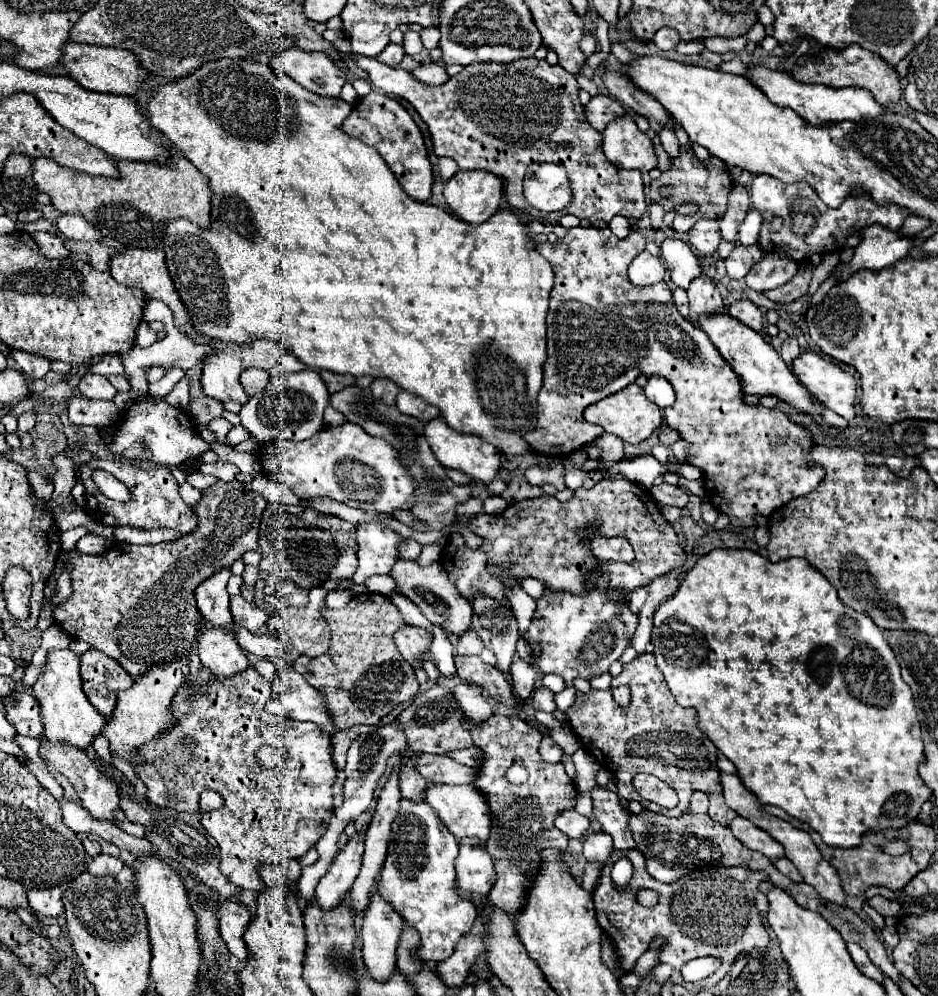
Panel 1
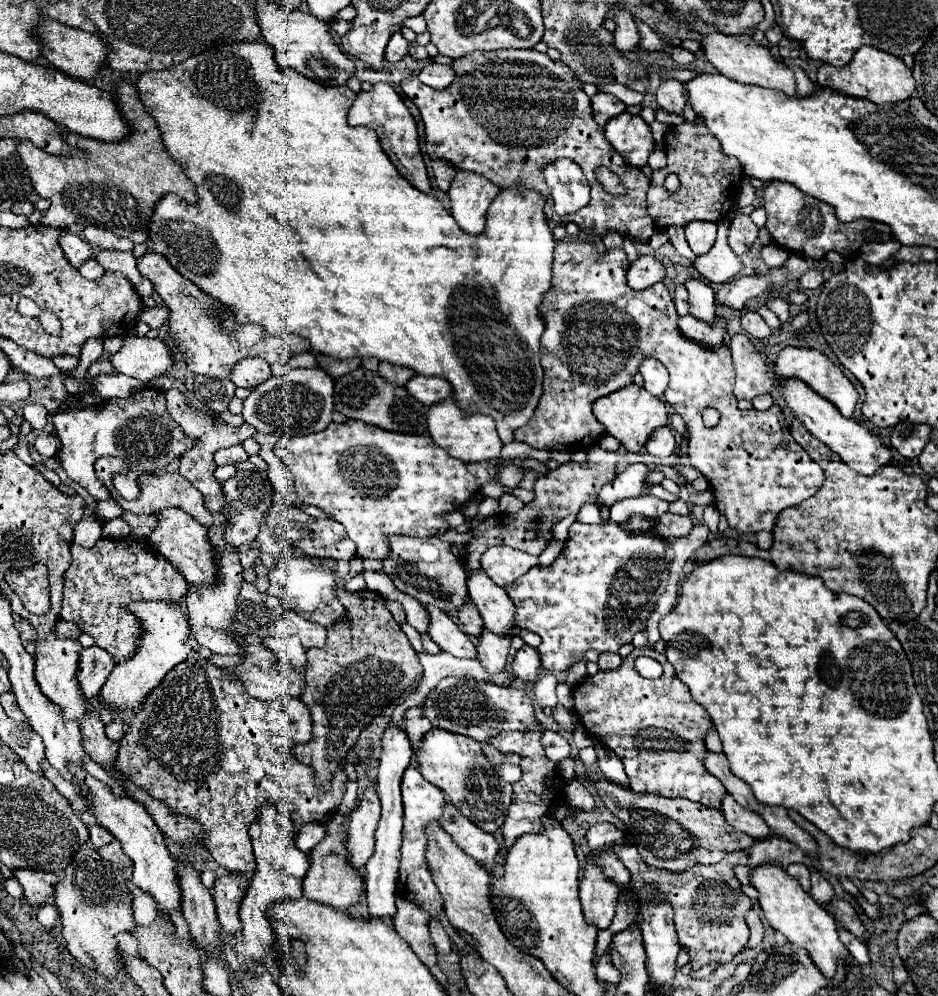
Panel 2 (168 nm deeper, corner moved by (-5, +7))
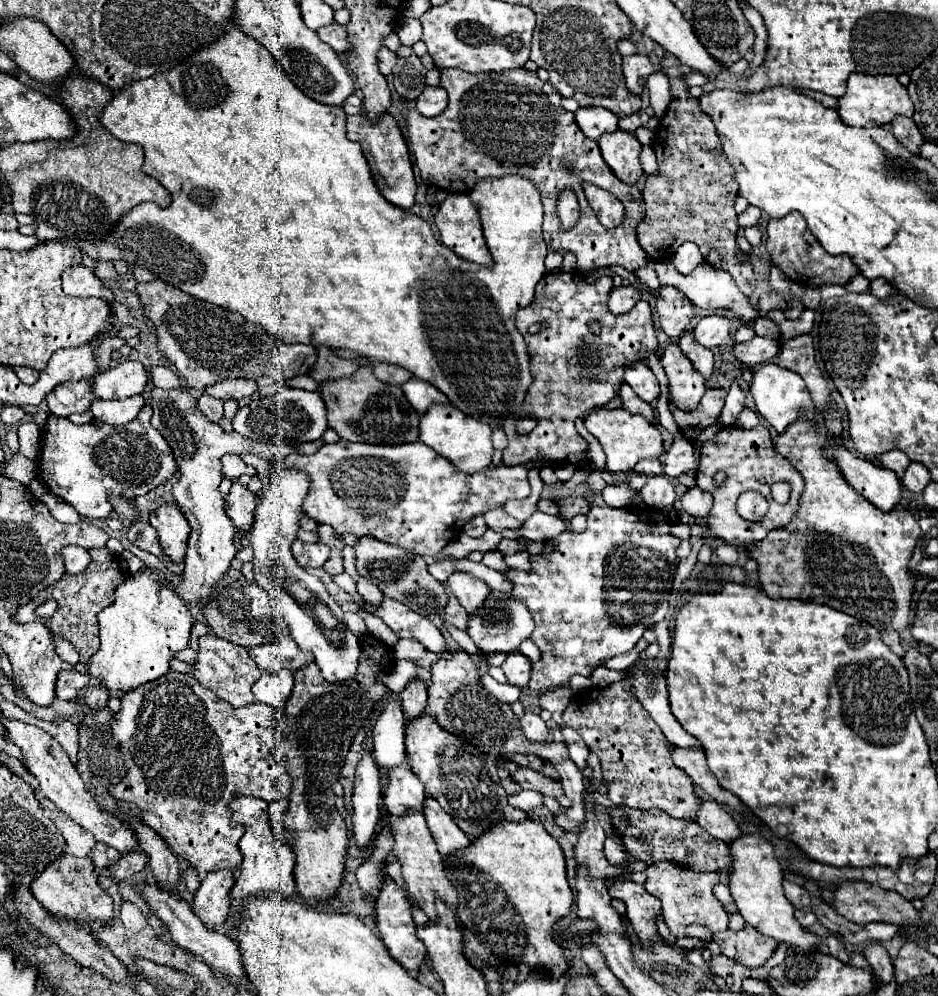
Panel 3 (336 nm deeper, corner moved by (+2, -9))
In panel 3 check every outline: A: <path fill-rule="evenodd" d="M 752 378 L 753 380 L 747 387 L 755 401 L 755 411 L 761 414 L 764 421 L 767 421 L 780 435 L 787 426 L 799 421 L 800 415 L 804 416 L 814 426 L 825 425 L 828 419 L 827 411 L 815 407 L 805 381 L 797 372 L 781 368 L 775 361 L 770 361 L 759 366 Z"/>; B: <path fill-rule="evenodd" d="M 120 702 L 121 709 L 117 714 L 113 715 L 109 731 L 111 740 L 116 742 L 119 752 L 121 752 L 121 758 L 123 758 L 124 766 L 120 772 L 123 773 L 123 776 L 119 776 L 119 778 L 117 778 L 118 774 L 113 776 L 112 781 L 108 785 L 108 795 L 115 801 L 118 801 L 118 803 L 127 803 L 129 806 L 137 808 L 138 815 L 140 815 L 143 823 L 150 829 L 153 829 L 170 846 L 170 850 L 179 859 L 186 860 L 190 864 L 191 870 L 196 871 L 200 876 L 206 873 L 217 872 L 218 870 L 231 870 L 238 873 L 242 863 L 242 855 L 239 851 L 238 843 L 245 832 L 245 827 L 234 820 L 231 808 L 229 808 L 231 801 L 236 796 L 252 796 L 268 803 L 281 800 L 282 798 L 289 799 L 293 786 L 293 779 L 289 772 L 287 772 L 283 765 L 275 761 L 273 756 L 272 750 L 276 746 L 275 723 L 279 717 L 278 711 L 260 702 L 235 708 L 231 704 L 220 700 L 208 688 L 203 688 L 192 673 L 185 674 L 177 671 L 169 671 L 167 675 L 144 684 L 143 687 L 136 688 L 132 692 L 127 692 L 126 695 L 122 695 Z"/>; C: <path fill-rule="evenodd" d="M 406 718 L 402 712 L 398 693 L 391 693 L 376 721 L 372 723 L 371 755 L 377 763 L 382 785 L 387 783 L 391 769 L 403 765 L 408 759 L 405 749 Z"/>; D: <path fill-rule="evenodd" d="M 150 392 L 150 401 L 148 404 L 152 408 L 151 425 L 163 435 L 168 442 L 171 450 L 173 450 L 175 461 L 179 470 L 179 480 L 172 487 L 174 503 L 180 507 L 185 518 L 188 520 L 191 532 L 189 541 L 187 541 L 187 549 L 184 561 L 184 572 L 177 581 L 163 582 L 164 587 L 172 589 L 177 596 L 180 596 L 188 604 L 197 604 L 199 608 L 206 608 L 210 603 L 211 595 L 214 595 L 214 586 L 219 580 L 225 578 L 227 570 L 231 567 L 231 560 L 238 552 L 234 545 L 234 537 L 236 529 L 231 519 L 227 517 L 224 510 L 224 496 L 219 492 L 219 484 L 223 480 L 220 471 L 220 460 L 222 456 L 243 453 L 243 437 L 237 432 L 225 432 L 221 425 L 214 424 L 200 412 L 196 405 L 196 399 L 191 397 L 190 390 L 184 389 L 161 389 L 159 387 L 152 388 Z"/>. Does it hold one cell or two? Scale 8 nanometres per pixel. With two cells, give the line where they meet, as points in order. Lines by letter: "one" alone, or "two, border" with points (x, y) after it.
A: one
B: one
C: one
D: one

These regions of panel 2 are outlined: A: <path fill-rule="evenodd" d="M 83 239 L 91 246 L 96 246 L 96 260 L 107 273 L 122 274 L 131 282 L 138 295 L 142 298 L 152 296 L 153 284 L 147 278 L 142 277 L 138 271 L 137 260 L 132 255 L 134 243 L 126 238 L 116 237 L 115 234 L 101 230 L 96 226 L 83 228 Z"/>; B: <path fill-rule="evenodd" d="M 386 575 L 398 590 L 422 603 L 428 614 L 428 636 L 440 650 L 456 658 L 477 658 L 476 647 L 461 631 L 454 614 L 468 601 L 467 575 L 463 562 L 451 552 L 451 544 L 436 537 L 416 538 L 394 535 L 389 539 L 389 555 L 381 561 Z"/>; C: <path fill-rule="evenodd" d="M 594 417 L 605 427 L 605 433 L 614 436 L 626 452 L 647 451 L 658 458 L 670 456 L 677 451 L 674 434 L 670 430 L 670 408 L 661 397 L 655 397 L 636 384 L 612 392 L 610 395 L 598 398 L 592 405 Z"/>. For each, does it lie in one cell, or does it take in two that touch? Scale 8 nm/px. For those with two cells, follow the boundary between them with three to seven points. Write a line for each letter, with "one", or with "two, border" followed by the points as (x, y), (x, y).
A: two, border (98, 250), (116, 249), (131, 251)
B: two, border (424, 605), (437, 606), (453, 614)
C: two, border (668, 426), (658, 427), (646, 440), (644, 450)

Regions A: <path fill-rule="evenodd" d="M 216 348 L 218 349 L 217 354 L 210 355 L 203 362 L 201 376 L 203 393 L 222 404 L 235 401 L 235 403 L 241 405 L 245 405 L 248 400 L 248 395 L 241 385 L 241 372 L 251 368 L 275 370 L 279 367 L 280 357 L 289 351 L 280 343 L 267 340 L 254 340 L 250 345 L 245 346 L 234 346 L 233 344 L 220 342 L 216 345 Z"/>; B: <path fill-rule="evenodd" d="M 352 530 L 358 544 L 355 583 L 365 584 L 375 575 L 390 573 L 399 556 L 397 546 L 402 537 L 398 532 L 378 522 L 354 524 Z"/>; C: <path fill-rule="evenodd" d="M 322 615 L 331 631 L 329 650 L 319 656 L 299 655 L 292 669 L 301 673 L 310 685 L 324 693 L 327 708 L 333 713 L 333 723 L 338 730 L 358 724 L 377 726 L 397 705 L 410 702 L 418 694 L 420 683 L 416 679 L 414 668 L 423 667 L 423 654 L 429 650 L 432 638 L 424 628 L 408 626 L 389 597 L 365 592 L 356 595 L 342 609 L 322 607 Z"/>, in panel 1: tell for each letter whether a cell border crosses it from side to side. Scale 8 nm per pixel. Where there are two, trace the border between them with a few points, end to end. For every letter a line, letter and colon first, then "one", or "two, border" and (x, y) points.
A: one
B: one
C: two, border (408, 626), (399, 628), (394, 633), (393, 640), (399, 654), (414, 667)

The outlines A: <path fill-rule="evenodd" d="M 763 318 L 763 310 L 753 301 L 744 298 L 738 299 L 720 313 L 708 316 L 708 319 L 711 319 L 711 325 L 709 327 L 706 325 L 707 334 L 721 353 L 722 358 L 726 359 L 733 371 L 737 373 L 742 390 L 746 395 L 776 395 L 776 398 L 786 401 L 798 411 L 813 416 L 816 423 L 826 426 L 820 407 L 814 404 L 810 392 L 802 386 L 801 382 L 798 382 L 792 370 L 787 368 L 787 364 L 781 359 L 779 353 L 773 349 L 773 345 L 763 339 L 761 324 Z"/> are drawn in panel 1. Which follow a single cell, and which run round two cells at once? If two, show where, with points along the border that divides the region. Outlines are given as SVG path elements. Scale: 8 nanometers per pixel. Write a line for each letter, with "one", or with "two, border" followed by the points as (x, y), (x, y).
A: two, border (727, 308), (726, 311), (740, 322), (762, 333)

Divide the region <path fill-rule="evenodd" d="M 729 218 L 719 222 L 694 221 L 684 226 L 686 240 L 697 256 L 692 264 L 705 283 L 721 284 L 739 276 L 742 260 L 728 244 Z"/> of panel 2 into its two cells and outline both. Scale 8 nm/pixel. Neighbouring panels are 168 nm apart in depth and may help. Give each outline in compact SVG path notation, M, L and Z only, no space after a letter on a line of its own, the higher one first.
M729 218L717 222L717 238L710 252L694 258L692 264L705 283L721 284L733 281L739 276L742 260L728 244Z
M694 221L684 226L686 240L695 256L703 256L714 247L717 222Z

